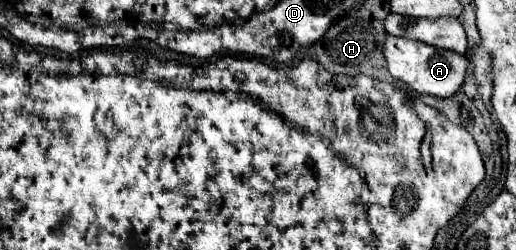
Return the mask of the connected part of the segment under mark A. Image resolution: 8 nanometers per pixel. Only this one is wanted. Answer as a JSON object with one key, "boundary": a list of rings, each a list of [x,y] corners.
{"boundary":[[[388,37],[386,47],[384,47],[384,55],[386,55],[386,65],[388,65],[390,75],[394,79],[404,81],[406,85],[410,85],[418,93],[446,99],[446,97],[452,97],[464,85],[468,59],[460,53],[430,47],[426,43],[404,39],[404,37]]]}

